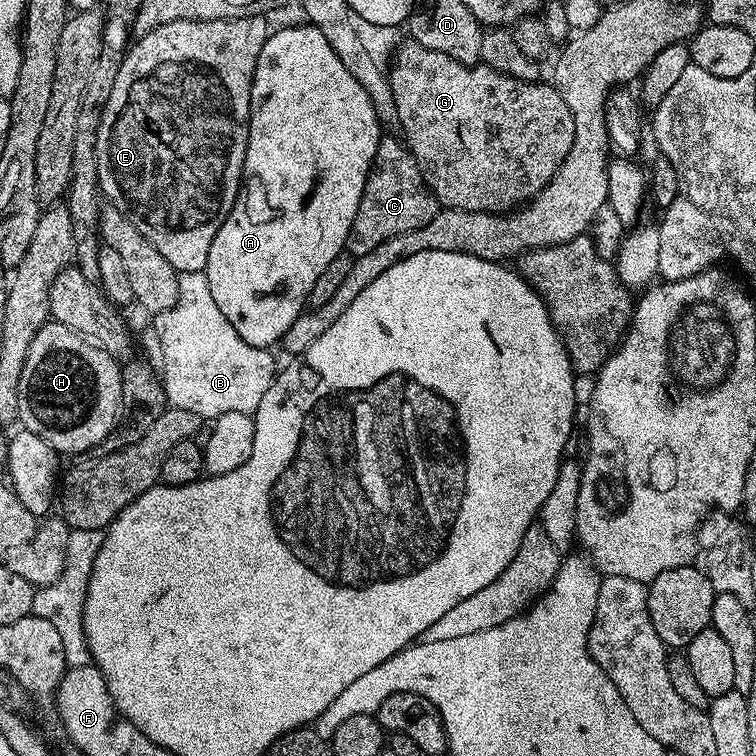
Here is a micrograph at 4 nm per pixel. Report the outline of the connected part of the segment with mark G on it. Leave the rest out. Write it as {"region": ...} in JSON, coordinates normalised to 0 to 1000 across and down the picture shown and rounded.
{"region":[[[536,52],[519,73],[516,91],[512,94],[513,112],[521,124],[521,140],[526,140],[526,169],[540,192],[540,198],[556,221],[561,238],[589,275],[610,275],[628,280],[660,280],[663,283],[697,270],[704,261],[720,250],[733,235],[733,230],[743,220],[749,204],[754,204],[759,188],[759,156],[754,151],[754,140],[743,135],[743,124],[725,108],[687,106],[679,101],[664,98],[636,82],[622,86],[601,82],[601,77],[590,77],[590,71],[579,71],[579,66],[563,66],[553,54]]]}

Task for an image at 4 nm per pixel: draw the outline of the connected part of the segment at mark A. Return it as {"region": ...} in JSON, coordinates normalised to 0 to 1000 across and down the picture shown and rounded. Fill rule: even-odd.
{"region":[[[398,29],[382,37],[370,37],[356,46],[347,61],[347,71],[341,71],[341,87],[333,104],[331,124],[331,152],[328,152],[328,192],[323,210],[323,231],[313,259],[299,294],[283,310],[278,320],[278,341],[275,343],[275,372],[278,389],[283,389],[283,399],[288,399],[288,410],[304,421],[304,431],[315,437],[315,447],[337,460],[358,462],[360,455],[369,456],[374,451],[378,437],[389,431],[397,414],[403,411],[410,384],[415,384],[415,373],[426,364],[426,357],[442,347],[448,333],[456,332],[455,321],[463,310],[463,299],[468,294],[468,283],[474,283],[474,267],[479,267],[479,251],[484,246],[484,235],[492,224],[495,204],[500,198],[500,188],[505,179],[505,165],[495,146],[495,135],[489,135],[489,124],[479,119],[479,108],[452,87],[452,77],[442,71],[442,61],[431,56],[431,45],[417,37],[414,32]]]}

